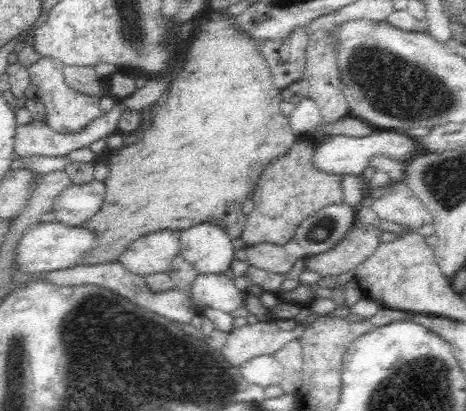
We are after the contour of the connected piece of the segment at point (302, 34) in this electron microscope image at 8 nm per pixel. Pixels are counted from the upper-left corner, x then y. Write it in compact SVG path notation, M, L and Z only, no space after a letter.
M296 27L291 34L286 43L260 42L260 52L269 65L272 79L279 90L301 80L302 71L306 67L305 52L309 41L307 29Z

